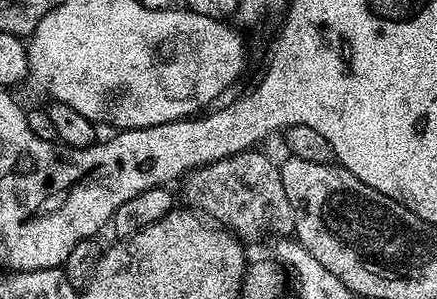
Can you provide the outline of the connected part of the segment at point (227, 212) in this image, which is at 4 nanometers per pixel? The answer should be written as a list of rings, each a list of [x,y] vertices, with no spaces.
[[[258,149],[241,151],[227,159],[197,167],[181,184],[191,208],[233,231],[243,241],[260,238],[262,230],[278,231],[274,233],[294,230],[294,214],[292,205],[288,205],[288,193],[284,193],[282,168],[260,152]]]

